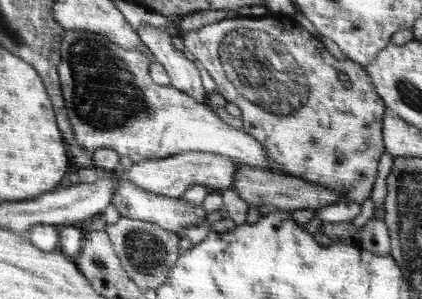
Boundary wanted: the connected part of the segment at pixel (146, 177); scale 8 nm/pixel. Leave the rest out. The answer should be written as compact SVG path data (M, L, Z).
M191 151L158 160L140 161L127 169L118 168L113 171L113 176L117 180L129 180L129 182L146 191L151 191L153 194L181 199L182 195L194 185L206 187L210 191L232 189L232 181L238 165L244 164L221 154Z

